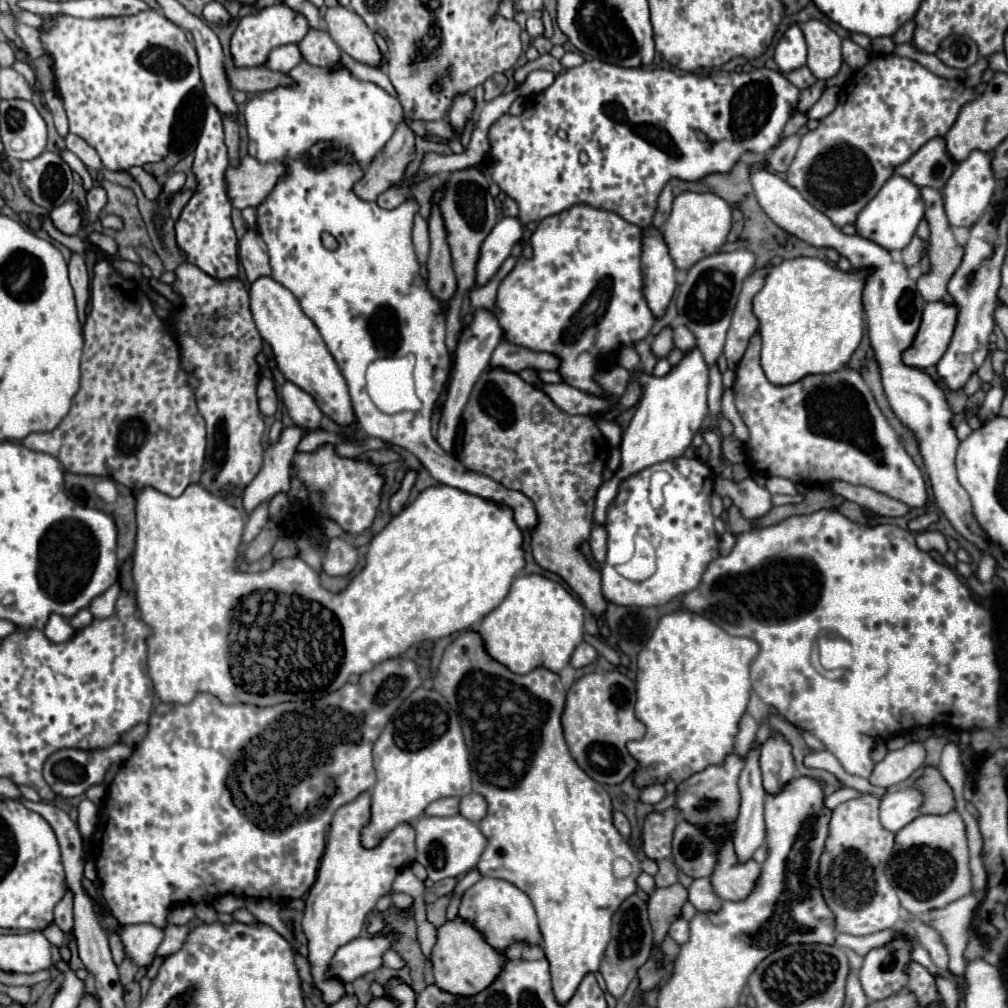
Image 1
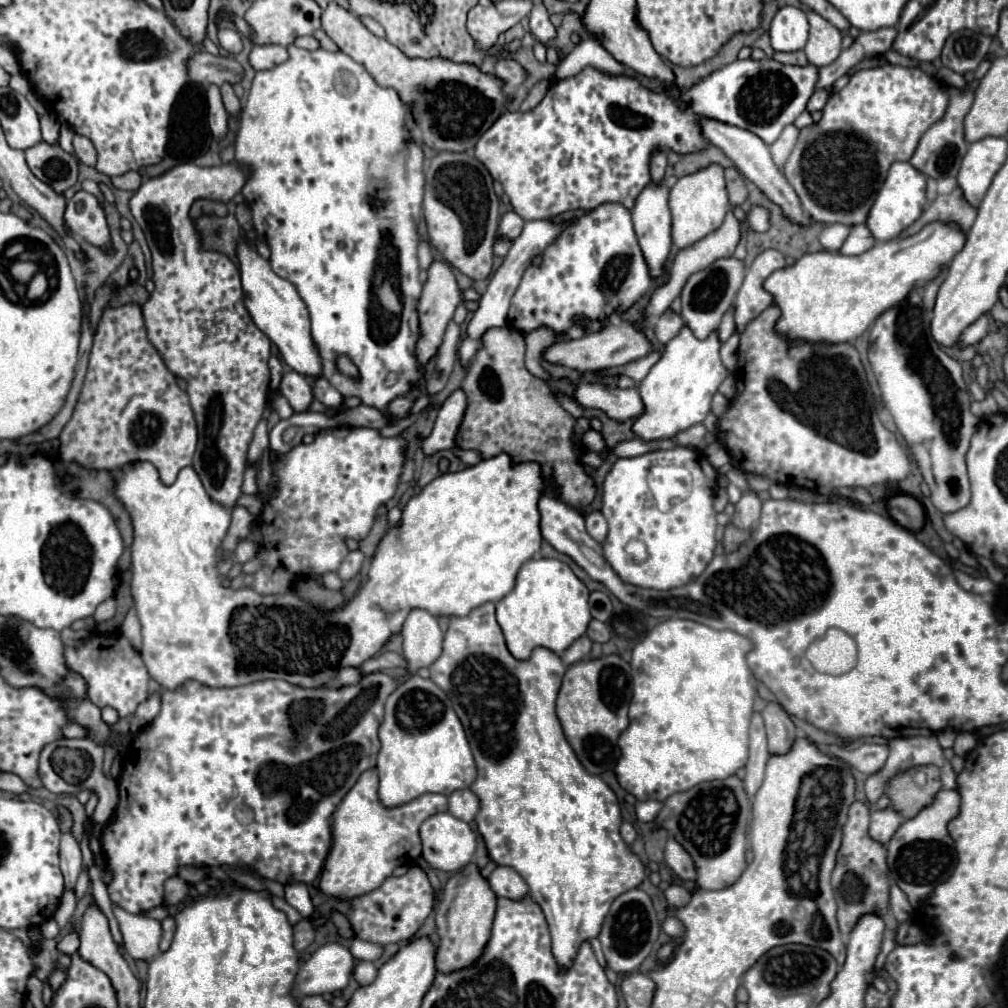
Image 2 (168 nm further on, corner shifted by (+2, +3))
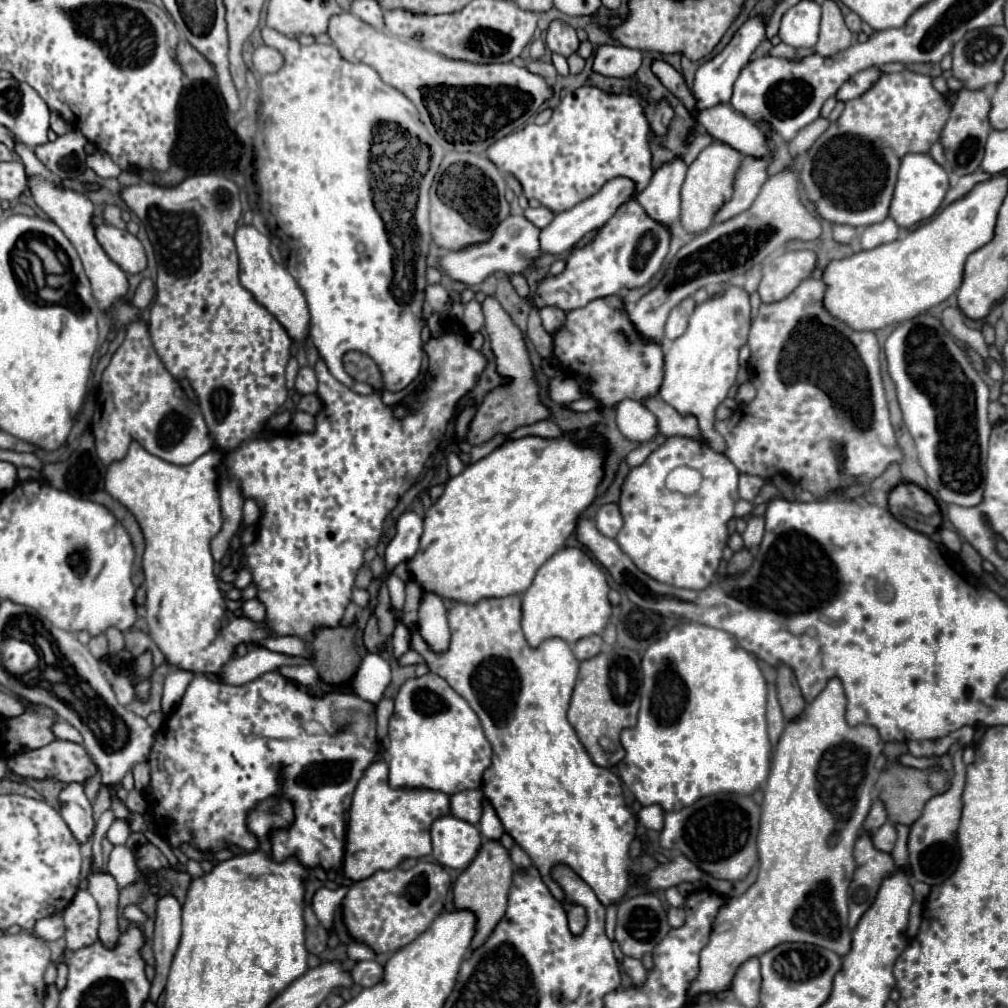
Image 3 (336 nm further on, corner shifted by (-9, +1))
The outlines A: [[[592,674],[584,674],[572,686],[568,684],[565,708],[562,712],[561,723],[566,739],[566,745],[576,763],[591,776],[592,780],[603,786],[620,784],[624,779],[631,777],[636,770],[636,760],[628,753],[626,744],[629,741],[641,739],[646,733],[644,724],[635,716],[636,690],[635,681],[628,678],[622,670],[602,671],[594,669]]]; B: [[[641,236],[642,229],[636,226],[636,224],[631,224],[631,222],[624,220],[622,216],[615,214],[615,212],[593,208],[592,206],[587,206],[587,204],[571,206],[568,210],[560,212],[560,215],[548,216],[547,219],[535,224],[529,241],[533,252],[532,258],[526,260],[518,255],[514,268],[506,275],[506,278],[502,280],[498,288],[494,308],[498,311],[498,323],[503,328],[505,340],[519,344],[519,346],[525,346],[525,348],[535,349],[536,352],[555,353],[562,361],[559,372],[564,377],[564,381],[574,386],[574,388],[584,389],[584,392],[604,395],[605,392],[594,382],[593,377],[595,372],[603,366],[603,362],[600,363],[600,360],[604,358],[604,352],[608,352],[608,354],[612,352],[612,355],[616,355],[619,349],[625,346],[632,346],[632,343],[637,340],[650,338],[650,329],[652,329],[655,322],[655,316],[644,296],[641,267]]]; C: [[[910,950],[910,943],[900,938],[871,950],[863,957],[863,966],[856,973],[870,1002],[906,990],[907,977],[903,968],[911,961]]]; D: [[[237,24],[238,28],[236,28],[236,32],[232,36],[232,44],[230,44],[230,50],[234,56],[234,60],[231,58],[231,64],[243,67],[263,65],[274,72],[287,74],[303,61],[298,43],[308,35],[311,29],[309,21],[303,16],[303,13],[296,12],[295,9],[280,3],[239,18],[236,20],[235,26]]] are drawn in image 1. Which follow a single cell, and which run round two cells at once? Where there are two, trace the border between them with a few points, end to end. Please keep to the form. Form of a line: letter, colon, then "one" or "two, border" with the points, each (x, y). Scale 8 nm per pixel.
A: one
B: one
C: one
D: two, border (297, 45), (295, 43), (278, 45), (267, 55), (263, 64)

